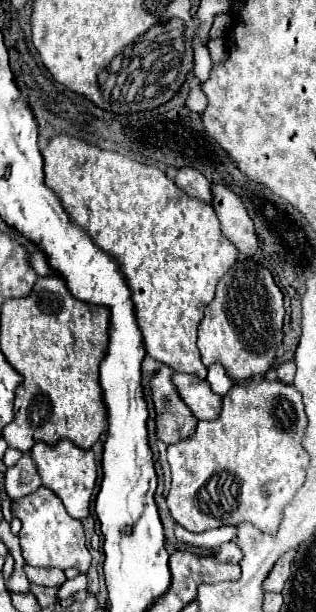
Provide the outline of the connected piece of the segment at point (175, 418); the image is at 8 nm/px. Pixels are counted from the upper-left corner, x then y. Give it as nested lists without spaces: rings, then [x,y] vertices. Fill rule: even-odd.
[[[165,365],[151,379],[153,405],[157,411],[157,437],[167,445],[193,437],[197,425],[197,419],[175,391],[171,373],[173,369]]]

